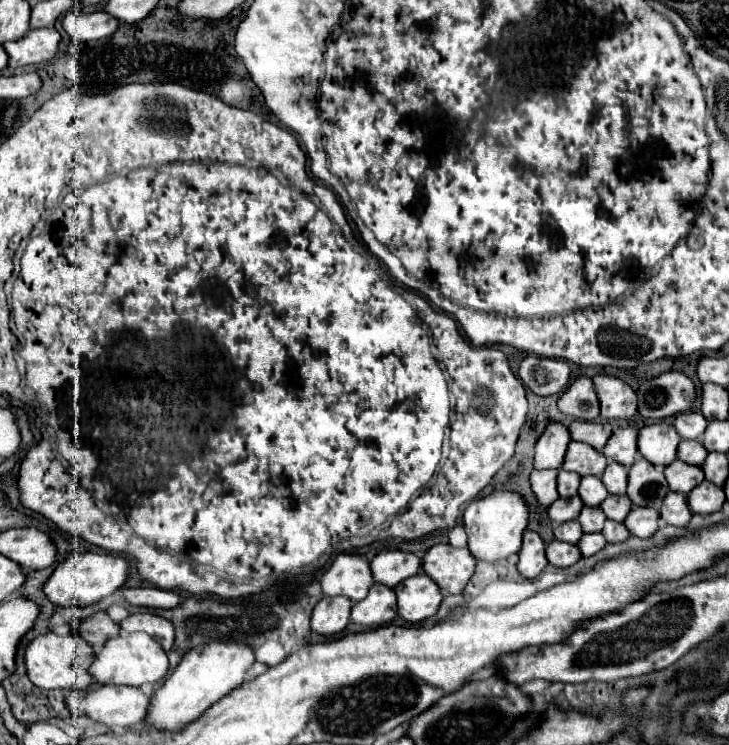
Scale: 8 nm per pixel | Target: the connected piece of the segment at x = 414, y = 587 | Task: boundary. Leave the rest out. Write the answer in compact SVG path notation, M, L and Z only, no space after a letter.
M416 574L402 580L402 584L394 588L394 592L398 598L398 616L412 624L434 616L442 602L438 586L426 574Z

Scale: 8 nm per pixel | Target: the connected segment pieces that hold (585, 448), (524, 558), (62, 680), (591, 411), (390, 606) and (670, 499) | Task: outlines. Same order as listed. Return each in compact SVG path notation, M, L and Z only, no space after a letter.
M570 442L562 468L568 472L576 472L580 476L598 476L600 478L606 468L606 458L598 450L590 448L588 444Z
M524 532L522 538L522 550L518 552L518 572L524 578L536 578L544 568L548 566L546 562L546 546L542 542L542 538L536 532Z
M46 632L26 644L24 662L30 682L42 690L54 690L52 686L82 686L80 690L84 690L92 682L88 676L88 666L94 662L94 648L80 636L58 636L54 632Z
M578 378L560 398L558 410L566 416L574 416L578 420L594 420L600 416L600 404L596 392L592 388L590 378Z
M374 584L364 600L352 604L350 620L354 624L366 628L378 628L392 622L394 618L396 618L394 592L384 584Z
M668 492L660 506L660 518L670 526L686 526L690 516L692 516L692 512L686 504L686 496Z

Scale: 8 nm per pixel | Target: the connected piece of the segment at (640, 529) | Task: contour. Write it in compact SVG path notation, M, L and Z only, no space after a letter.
M632 508L624 526L638 538L650 538L658 530L658 512L652 508Z

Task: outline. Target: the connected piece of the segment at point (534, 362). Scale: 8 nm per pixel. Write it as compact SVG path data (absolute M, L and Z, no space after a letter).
M526 356L520 362L518 378L538 396L558 394L570 378L570 368L564 360L546 360L544 356Z

